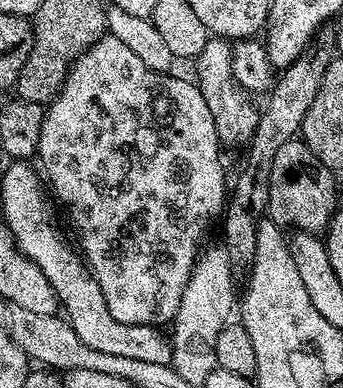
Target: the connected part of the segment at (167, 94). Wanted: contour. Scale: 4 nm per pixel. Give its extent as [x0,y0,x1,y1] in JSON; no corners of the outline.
[37,36,228,327]

